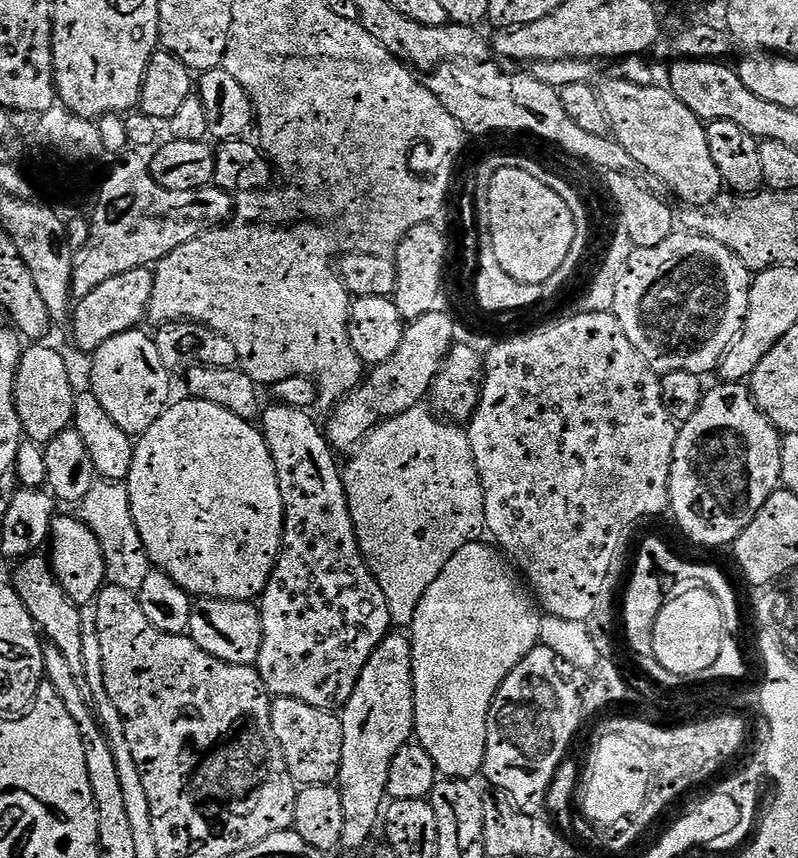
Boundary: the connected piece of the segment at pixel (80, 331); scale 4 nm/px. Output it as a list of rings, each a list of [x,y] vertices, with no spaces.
[[[145,267],[120,274],[104,284],[89,289],[81,302],[79,299],[72,316],[75,320],[72,332],[75,348],[95,352],[110,338],[135,331],[141,325],[139,323],[147,317],[155,286],[155,273],[149,267]]]

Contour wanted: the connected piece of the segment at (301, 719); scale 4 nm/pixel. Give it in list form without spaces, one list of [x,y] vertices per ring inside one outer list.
[[[281,696],[272,702],[274,738],[282,746],[286,766],[300,786],[328,786],[339,777],[342,766],[342,722],[335,711],[306,706],[294,698]]]

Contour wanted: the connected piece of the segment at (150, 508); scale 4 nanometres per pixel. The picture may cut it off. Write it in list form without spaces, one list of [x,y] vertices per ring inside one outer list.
[[[195,398],[187,399],[181,404],[176,402],[168,407],[162,414],[162,418],[158,418],[158,422],[154,422],[154,426],[150,426],[150,430],[146,430],[144,435],[135,441],[130,474],[126,481],[134,522],[137,523],[138,533],[141,534],[151,563],[159,571],[174,578],[174,582],[178,582],[178,586],[182,586],[182,590],[186,590],[189,596],[210,600],[255,601],[263,596],[272,577],[272,571],[276,569],[276,559],[280,557],[284,547],[284,503],[282,502],[282,490],[278,486],[274,458],[264,440],[263,431],[253,421],[243,420],[238,414],[214,402]]]

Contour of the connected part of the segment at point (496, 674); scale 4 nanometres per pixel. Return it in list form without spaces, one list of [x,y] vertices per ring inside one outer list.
[[[470,542],[453,551],[450,562],[437,572],[426,594],[420,598],[418,610],[412,614],[410,629],[416,718],[414,736],[430,754],[441,777],[461,782],[483,769],[488,715],[492,713],[496,692],[518,662],[541,643],[542,612],[521,573],[491,543],[480,543]]]

